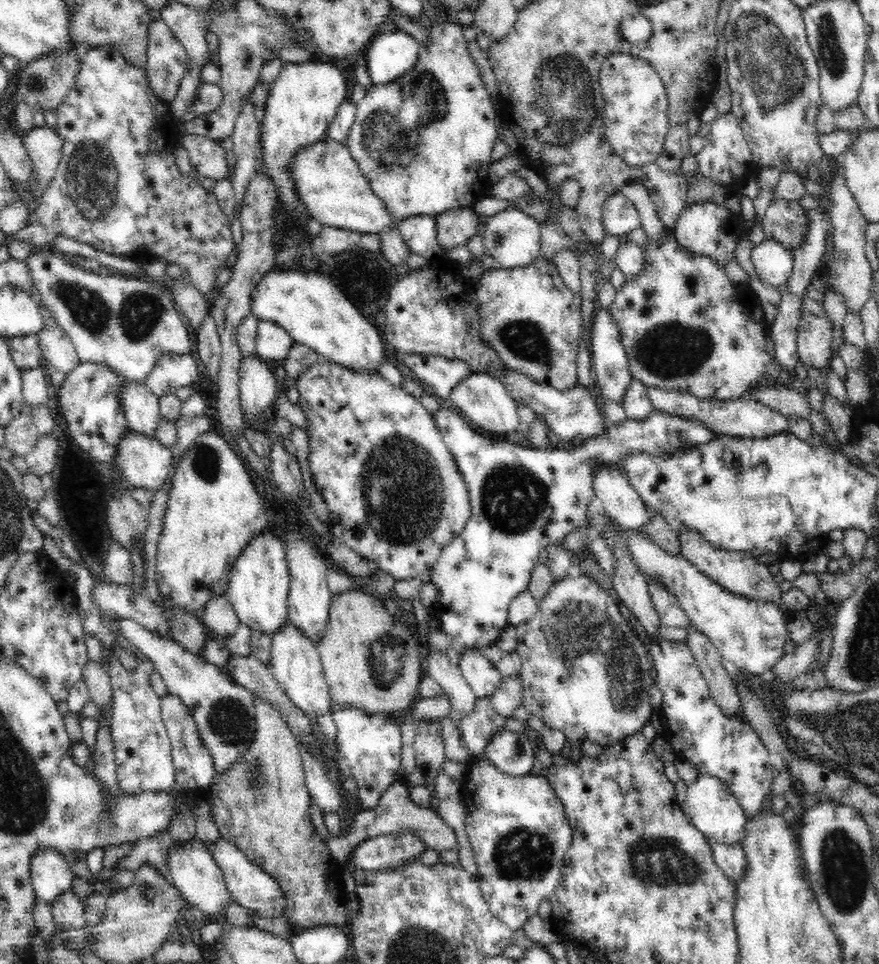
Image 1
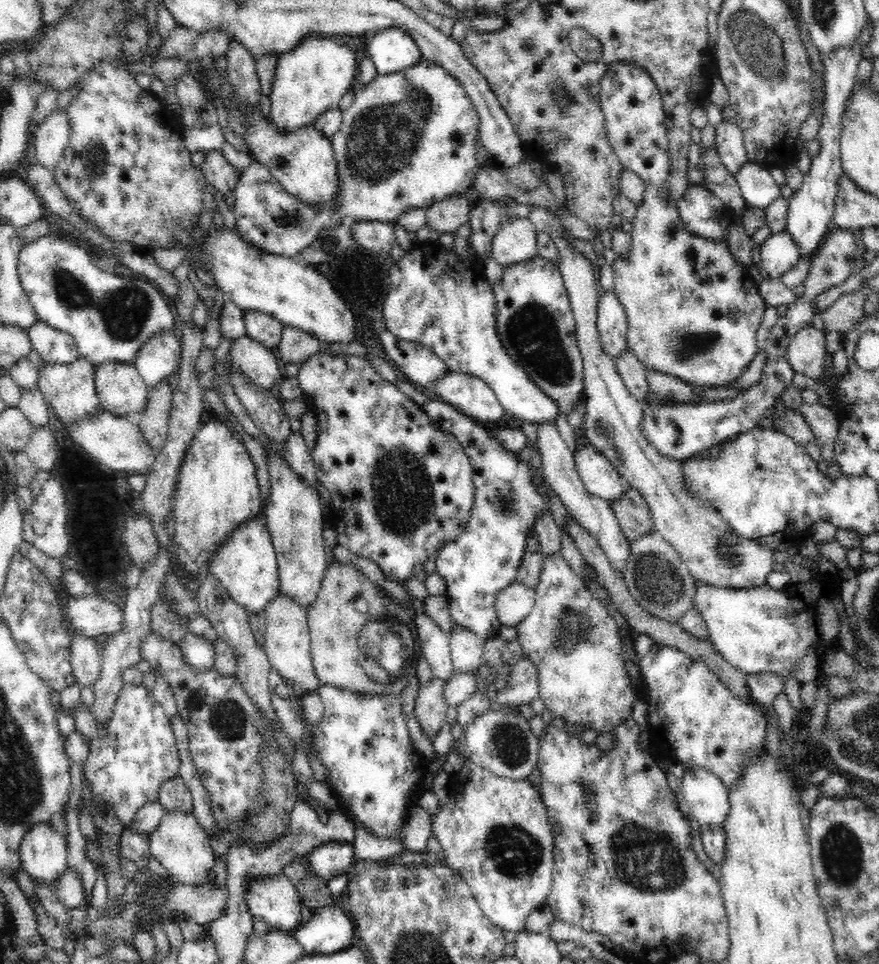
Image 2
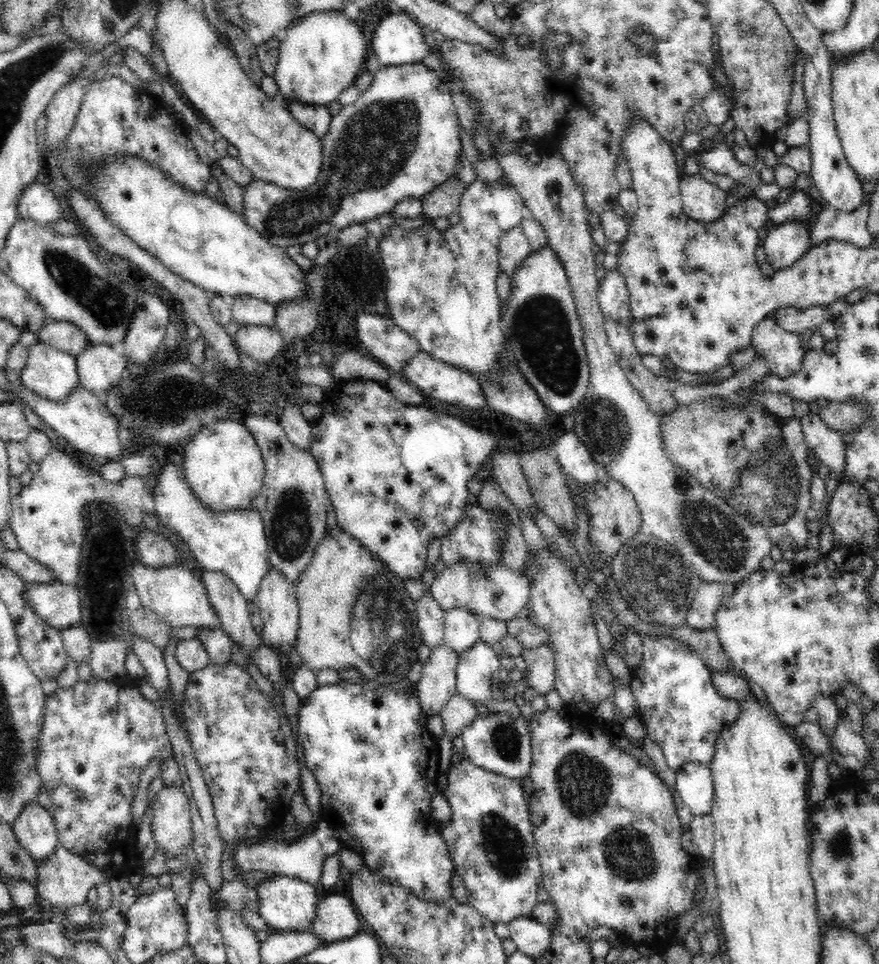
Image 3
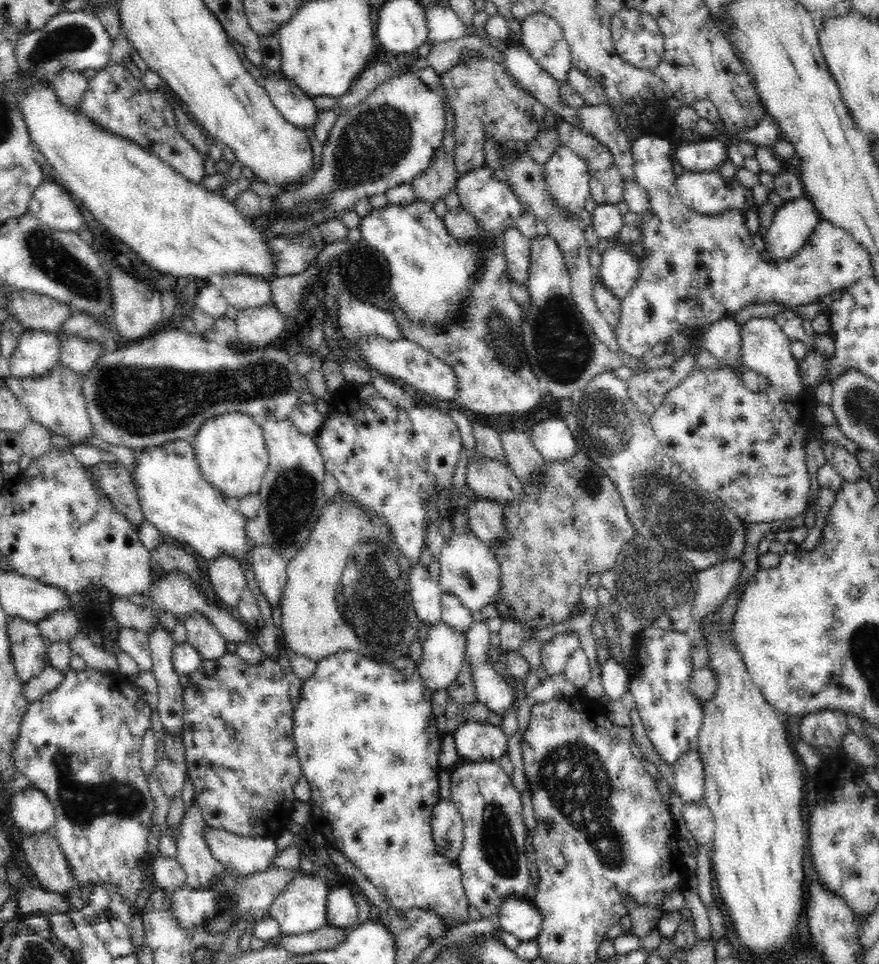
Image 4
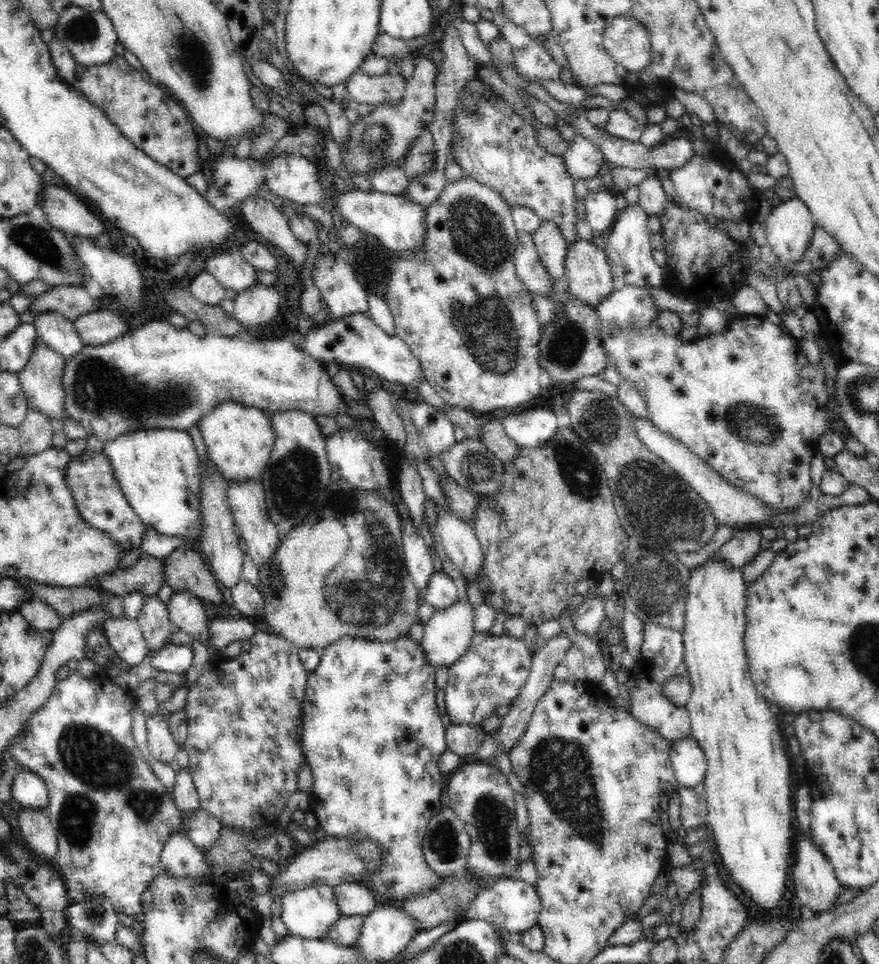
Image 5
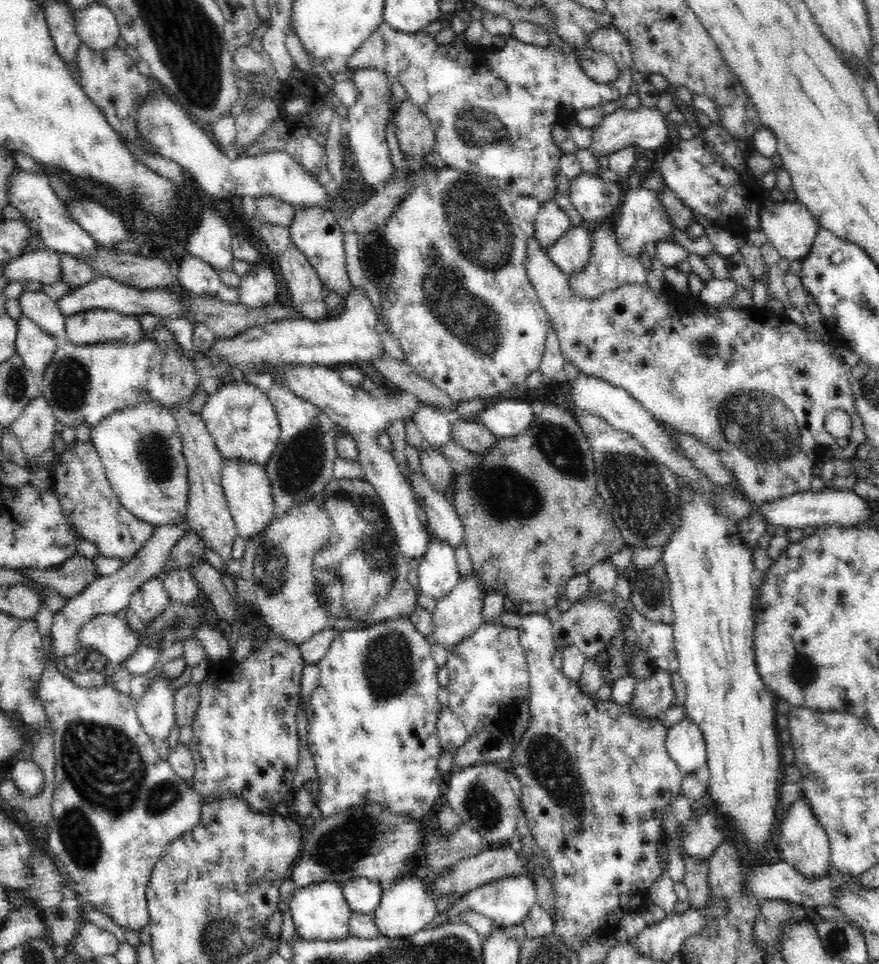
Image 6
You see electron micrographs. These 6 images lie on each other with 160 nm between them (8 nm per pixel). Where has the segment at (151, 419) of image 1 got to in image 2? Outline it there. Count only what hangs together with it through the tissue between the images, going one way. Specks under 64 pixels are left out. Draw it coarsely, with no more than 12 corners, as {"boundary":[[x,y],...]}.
{"boundary":[[134,364],[96,367],[102,408],[142,412],[148,385]]}

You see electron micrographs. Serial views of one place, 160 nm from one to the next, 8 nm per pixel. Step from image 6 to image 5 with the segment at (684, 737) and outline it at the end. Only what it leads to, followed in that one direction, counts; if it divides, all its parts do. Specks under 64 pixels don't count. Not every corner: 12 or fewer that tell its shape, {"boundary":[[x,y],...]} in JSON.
{"boundary":[[693,736],[669,749],[680,788],[694,789],[707,772],[704,751]]}

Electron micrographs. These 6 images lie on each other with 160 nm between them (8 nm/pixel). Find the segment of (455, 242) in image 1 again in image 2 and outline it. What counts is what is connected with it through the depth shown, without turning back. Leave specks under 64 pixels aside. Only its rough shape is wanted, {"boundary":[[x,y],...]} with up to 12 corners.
{"boundary":[[464,196],[426,209],[427,226],[440,234],[470,224]]}

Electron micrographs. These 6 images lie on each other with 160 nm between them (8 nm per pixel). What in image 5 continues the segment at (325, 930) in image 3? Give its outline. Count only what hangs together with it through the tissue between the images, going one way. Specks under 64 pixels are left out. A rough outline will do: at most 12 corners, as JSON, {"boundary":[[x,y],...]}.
{"boundary":[[359,881],[336,885],[341,917],[365,918],[376,906],[372,889]]}

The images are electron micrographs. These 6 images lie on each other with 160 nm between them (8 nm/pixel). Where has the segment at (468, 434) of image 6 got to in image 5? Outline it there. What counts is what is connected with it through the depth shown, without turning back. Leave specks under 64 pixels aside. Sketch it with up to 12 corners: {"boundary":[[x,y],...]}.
{"boundary":[[499,419],[483,424],[479,441],[503,463],[520,446]]}

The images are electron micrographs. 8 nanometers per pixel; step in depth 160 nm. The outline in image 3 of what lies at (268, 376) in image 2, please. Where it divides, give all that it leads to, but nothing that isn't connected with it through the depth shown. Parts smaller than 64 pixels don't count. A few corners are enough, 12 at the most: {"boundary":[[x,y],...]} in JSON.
{"boundary":[[242,325],[238,346],[258,362],[284,347],[274,325]]}

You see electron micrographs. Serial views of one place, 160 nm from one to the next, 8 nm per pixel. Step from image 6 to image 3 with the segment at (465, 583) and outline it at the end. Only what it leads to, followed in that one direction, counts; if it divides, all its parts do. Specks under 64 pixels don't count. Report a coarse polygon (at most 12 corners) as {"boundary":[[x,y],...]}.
{"boundary":[[431,650],[415,684],[424,716],[457,694],[459,657]]}

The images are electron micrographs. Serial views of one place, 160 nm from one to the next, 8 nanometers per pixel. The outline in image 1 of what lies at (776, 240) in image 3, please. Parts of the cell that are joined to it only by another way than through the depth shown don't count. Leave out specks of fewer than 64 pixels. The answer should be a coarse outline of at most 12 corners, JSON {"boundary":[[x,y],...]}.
{"boundary":[[765,239],[751,260],[766,287],[785,286],[793,271],[793,253]]}

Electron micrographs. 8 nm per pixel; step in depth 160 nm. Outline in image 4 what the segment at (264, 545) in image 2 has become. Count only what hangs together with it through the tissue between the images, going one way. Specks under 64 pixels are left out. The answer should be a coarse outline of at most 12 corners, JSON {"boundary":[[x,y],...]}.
{"boundary":[[191,440],[138,451],[145,520],[207,562],[252,559],[247,518]]}

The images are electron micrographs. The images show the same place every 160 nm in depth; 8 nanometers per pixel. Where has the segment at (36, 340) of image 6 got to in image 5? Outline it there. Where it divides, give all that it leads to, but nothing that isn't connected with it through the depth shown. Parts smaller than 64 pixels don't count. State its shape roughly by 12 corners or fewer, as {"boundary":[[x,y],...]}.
{"boundary":[[38,340],[19,373],[28,408],[48,420],[66,409],[66,359]]}

